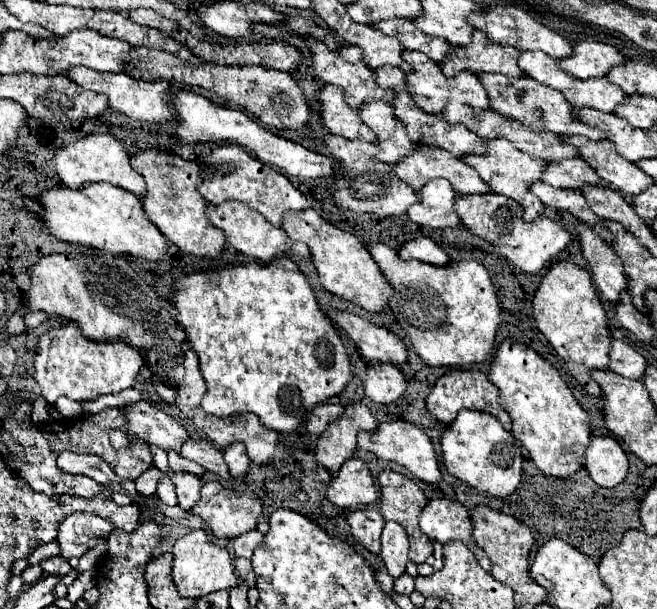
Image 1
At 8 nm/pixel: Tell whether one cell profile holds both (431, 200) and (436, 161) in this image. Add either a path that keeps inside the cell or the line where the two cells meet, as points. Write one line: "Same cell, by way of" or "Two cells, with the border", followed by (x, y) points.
Two cells, with the border (419, 190), (422, 187), (424, 187), (424, 185), (426, 185), (428, 181), (431, 181), (432, 179), (444, 178), (452, 184), (452, 187), (459, 194)

